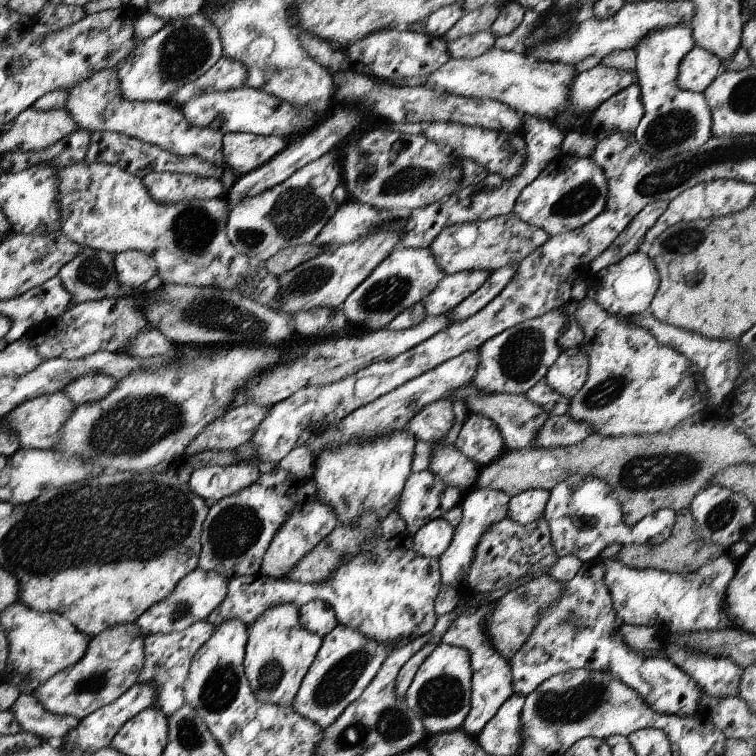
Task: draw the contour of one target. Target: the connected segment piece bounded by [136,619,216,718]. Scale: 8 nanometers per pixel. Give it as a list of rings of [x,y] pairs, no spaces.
[[[204,619],[196,621],[182,632],[173,632],[167,635],[154,633],[144,637],[145,659],[136,683],[151,684],[155,688],[157,699],[150,707],[160,710],[168,718],[186,702],[183,697],[183,684],[192,659],[196,651],[212,636],[215,626]]]

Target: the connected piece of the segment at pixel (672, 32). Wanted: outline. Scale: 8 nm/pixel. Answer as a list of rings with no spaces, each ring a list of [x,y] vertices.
[[[682,24],[650,33],[634,48],[637,57],[633,66],[641,86],[645,111],[633,135],[639,148],[654,158],[655,162],[673,159],[698,148],[714,135],[706,97],[702,93],[682,90],[677,85],[682,59],[695,46],[693,30]]]

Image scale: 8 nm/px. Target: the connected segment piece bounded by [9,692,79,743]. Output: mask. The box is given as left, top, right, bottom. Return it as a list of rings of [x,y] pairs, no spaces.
[[[21,692],[9,710],[22,729],[51,743],[60,743],[79,723],[76,716],[58,716],[44,710],[32,693]]]

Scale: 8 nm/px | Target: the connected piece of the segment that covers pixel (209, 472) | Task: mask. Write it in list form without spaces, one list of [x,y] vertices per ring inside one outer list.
[[[208,464],[192,472],[189,487],[210,507],[223,498],[239,493],[254,484],[260,476],[258,464]]]

